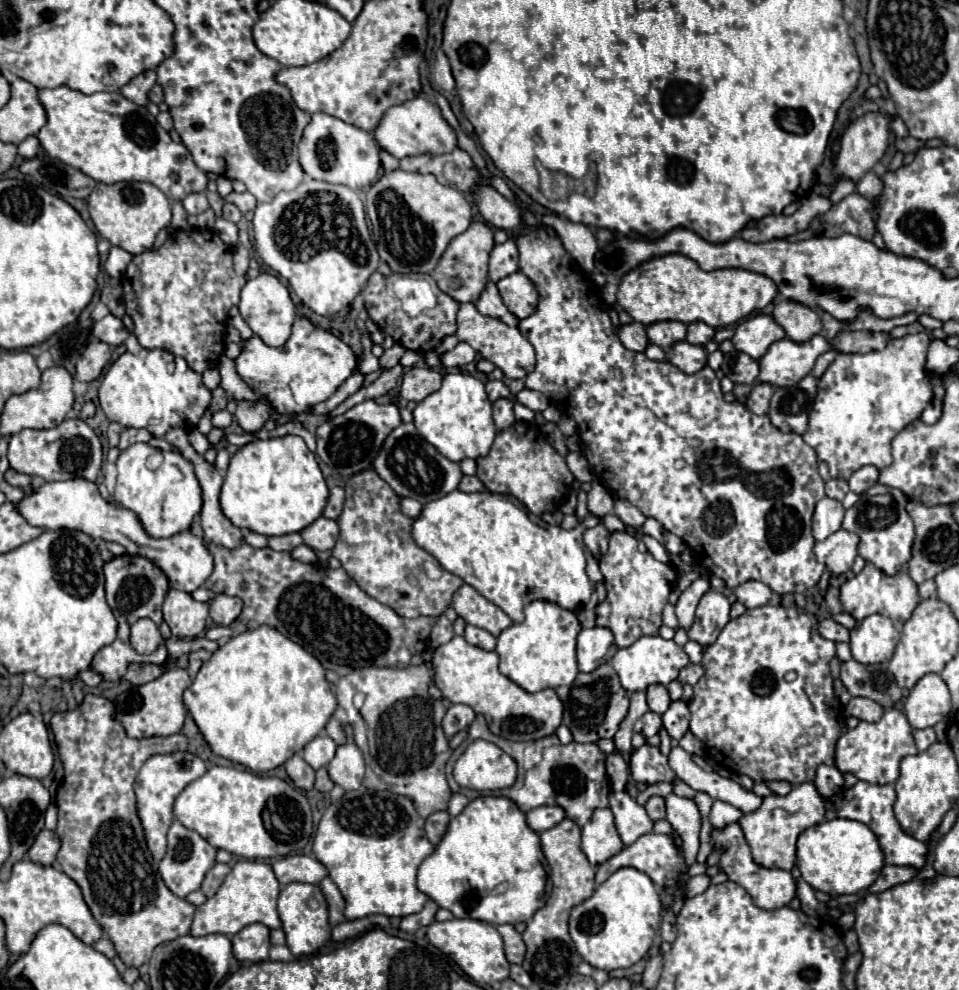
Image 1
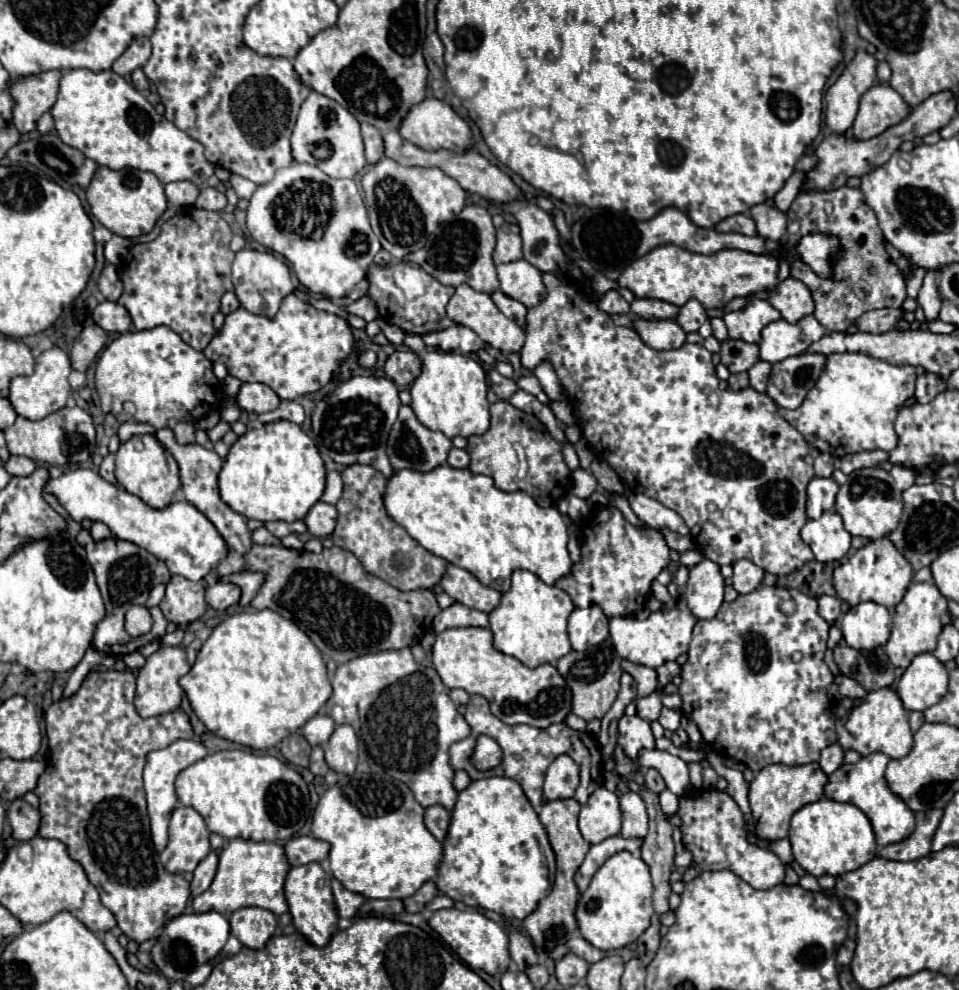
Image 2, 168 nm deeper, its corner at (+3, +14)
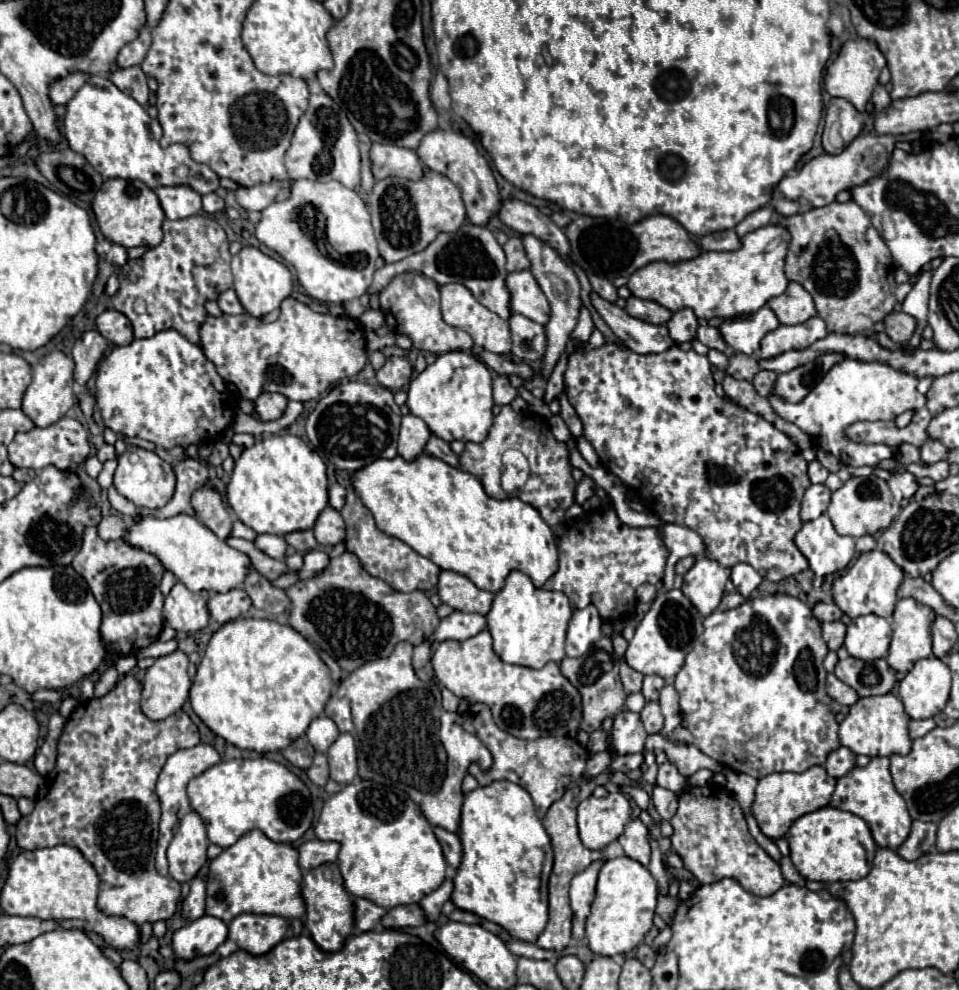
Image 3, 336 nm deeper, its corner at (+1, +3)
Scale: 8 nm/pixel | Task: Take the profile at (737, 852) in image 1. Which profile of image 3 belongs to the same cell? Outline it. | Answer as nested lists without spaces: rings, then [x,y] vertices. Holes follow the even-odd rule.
[[[719,785],[687,787],[679,795],[679,809],[671,819],[673,849],[699,883],[731,877],[753,895],[769,897],[785,885],[781,867],[751,837],[739,803]]]

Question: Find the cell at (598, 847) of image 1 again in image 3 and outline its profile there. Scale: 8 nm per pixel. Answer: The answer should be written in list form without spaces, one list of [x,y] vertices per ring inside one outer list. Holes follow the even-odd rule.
[[[611,793],[605,799],[591,795],[577,807],[579,835],[583,845],[591,851],[601,851],[617,841],[629,819],[631,807],[623,793]]]

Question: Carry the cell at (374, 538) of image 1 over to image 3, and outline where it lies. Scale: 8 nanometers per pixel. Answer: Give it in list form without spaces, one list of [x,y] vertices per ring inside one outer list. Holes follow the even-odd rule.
[[[347,489],[347,503],[341,509],[341,517],[347,525],[345,547],[349,553],[355,553],[359,557],[359,561],[361,561],[363,569],[367,569],[367,573],[371,573],[373,577],[379,577],[381,581],[387,581],[387,585],[391,585],[393,589],[399,589],[403,593],[411,593],[415,589],[431,591],[437,585],[441,569],[431,559],[425,559],[419,553],[415,553],[403,541],[379,531],[371,511],[361,503],[355,489]]]

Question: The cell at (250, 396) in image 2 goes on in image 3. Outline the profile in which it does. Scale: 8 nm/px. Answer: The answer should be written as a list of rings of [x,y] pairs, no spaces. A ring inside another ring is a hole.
[[[261,393],[255,399],[255,413],[263,419],[263,421],[273,421],[279,419],[283,415],[287,407],[287,399],[281,393]]]

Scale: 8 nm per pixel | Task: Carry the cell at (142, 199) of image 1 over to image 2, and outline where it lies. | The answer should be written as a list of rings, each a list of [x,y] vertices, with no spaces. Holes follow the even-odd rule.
[[[99,168],[97,174],[93,176],[93,182],[87,188],[87,202],[89,202],[91,214],[107,230],[123,238],[149,234],[167,208],[167,198],[159,178],[151,172],[133,170],[133,168],[125,168],[125,170]]]

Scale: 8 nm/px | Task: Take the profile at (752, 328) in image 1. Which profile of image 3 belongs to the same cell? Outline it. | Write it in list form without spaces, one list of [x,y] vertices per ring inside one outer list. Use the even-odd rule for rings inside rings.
[[[765,305],[751,315],[727,319],[719,327],[719,333],[733,351],[741,351],[741,353],[747,353],[747,355],[757,355],[761,339],[777,327],[779,327],[779,319]]]

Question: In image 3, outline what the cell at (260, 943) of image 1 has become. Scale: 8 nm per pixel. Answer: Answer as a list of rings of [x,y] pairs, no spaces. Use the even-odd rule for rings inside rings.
[[[241,913],[229,923],[229,939],[251,955],[269,953],[289,933],[289,921],[277,915]]]

